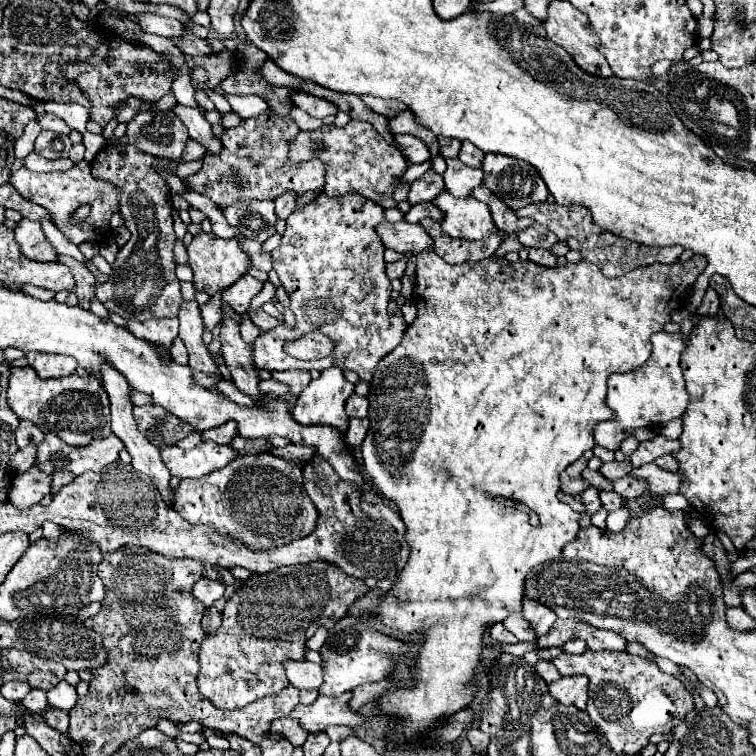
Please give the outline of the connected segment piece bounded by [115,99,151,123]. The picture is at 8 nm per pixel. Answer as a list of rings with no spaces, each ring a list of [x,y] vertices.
[[[129,99],[129,103],[125,103],[125,107],[121,107],[121,111],[117,111],[115,119],[123,121],[123,123],[129,123],[137,113],[147,111],[149,107],[151,107],[149,103],[137,103],[137,99]]]

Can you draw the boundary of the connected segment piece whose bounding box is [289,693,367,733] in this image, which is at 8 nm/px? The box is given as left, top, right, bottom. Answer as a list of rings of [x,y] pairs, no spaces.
[[[345,693],[339,697],[319,695],[317,701],[311,705],[297,705],[289,713],[289,717],[297,719],[301,723],[301,727],[309,733],[319,733],[327,725],[355,727],[361,721],[365,721],[367,717],[361,717],[361,715],[357,715],[357,711],[349,709],[349,701],[351,701],[351,693]]]

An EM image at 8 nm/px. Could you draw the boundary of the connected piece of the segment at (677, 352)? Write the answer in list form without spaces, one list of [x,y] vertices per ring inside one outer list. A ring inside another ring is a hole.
[[[659,331],[657,335],[651,337],[651,341],[653,341],[651,357],[647,359],[647,363],[641,369],[637,369],[629,375],[611,375],[609,377],[607,405],[613,409],[615,417],[611,421],[599,423],[595,427],[595,443],[609,451],[619,449],[619,443],[627,437],[625,429],[659,427],[661,423],[681,417],[691,403],[691,399],[689,399],[691,395],[685,389],[685,381],[683,381],[683,373],[681,373],[681,353],[685,349],[681,331],[679,333]]]

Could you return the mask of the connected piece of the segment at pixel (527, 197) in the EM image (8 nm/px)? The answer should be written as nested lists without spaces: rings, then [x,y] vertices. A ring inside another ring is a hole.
[[[487,153],[483,161],[483,183],[497,195],[507,207],[521,209],[529,203],[547,201],[549,191],[541,175],[533,165],[497,153]]]

